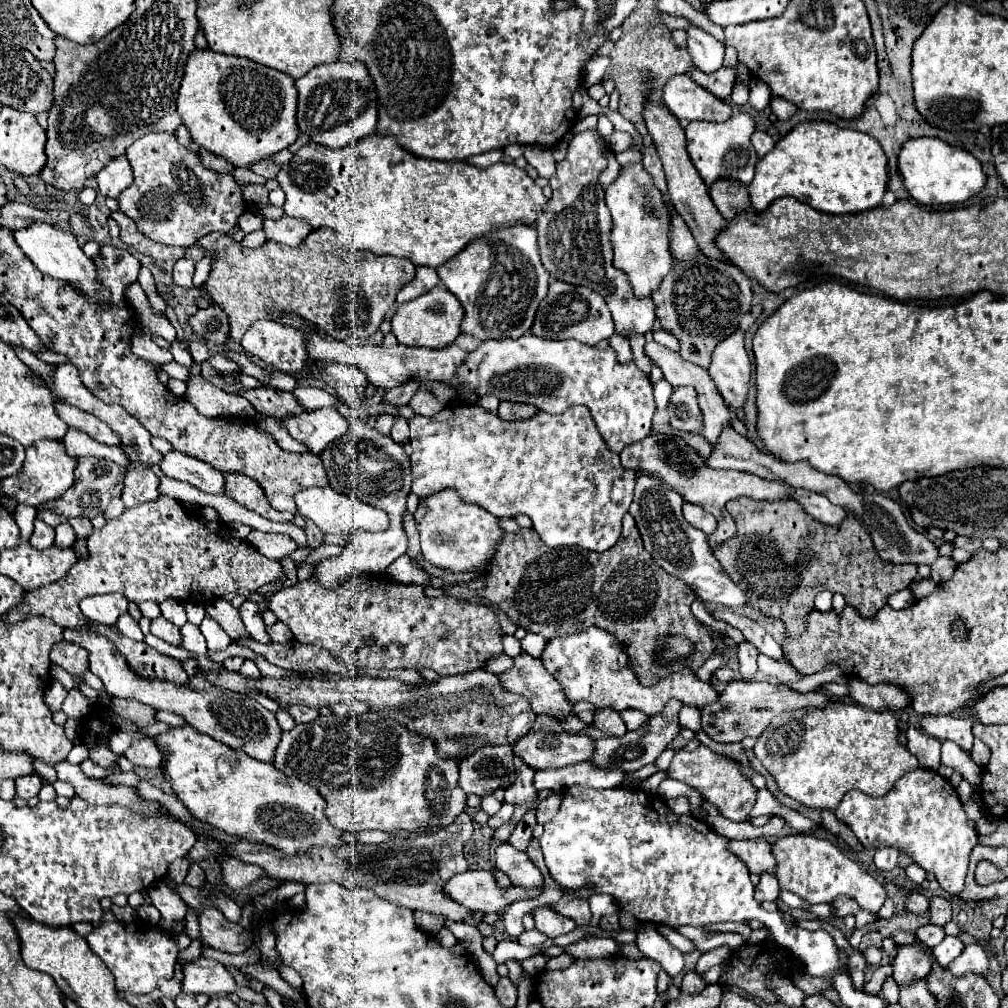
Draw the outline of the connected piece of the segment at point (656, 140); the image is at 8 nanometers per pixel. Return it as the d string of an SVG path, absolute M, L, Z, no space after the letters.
M651 95L647 97L643 117L645 117L645 125L649 129L649 135L653 139L653 145L657 149L657 155L659 155L659 159L663 163L671 203L675 205L675 209L683 217L683 221L687 223L687 227L693 233L693 237L695 237L697 245L701 247L701 251L705 255L713 257L713 259L725 259L721 255L721 251L713 243L715 235L725 227L725 219L715 209L715 205L713 205L713 201L711 201L711 197L707 193L707 185L701 181L701 175L697 173L697 169L693 169L693 163L691 163L689 155L685 153L685 131L679 127L677 117L673 117L669 113L669 109L661 101L655 101Z

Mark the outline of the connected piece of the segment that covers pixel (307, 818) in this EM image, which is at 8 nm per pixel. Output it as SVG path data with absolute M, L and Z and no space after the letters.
M189 725L157 735L155 743L165 755L165 779L193 817L229 835L253 837L253 841L273 845L273 849L281 849L283 853L309 853L309 849L315 847L341 849L349 843L343 837L345 831L337 831L337 827L329 825L325 817L325 799L311 785L285 777L285 773L271 763L253 761L245 757L245 753L221 745Z

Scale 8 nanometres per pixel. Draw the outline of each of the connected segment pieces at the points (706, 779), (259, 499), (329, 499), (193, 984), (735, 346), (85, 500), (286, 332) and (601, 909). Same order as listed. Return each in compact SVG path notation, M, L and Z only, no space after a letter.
M699 745L695 751L687 751L687 749L677 749L675 751L675 757L667 769L667 775L671 779L677 779L677 781L683 781L687 783L689 787L695 787L703 799L717 807L719 813L725 817L725 819L731 819L731 821L747 821L749 819L749 813L755 805L755 795L757 795L757 787L751 783L751 779L747 779L741 771L741 765L725 755L719 755L715 751L711 751L709 747L705 745Z
M227 473L225 475L225 491L231 499L235 499L237 503L241 503L243 507L259 513L261 517L269 519L269 521L293 521L293 513L287 511L277 511L269 505L269 501L265 499L265 491L257 485L257 481L253 481L251 477L245 477L243 473Z
M309 487L303 489L295 495L295 503L297 503L297 511L311 519L325 535L351 535L353 531L369 531L369 533L379 533L389 529L389 517L383 509L377 509L373 505L367 505L359 499L341 495L337 491L333 491L331 487Z
M197 957L183 965L183 993L203 993L203 995L219 995L235 991L235 981L229 971L211 959Z
M743 329L731 333L717 349L713 351L709 375L713 377L721 397L731 409L741 409L751 377L751 361L745 351Z
M81 457L79 465L75 469L75 483L69 487L61 499L47 501L45 505L39 505L39 511L55 511L57 515L69 519L69 517L87 517L93 519L101 515L113 497L121 497L125 483L125 467L97 457Z
M257 321L253 323L241 339L245 351L257 355L265 363L275 365L285 373L301 371L307 353L305 339L301 333L293 329L285 329L283 325L273 325L273 321Z
M593 895L589 899L589 905L591 905L592 918L590 926L598 925L599 917L605 915L605 913L611 913L611 911L617 911L617 905L615 905L615 899L611 895Z

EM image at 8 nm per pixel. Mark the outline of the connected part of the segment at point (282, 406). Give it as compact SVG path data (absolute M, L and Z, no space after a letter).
M245 389L245 391L237 391L237 395L245 397L259 415L267 415L275 419L289 419L289 417L297 417L305 413L305 407L289 391Z

